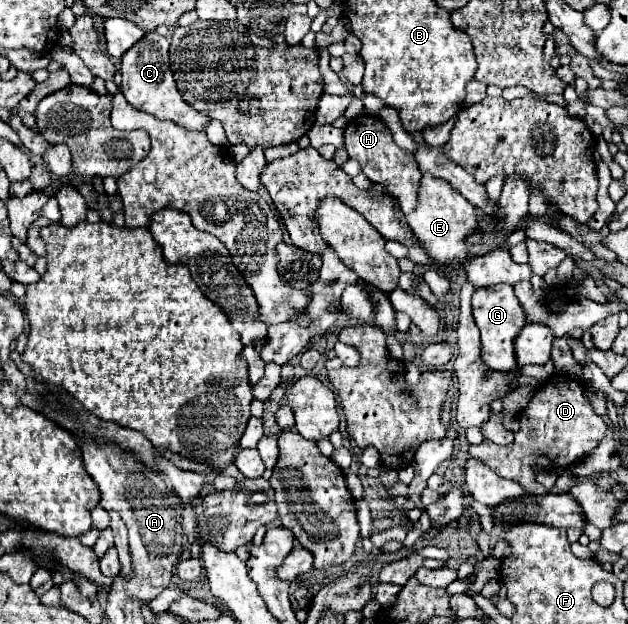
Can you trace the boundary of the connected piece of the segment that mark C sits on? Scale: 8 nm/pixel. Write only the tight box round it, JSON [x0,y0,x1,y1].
[120,30,210,130]

